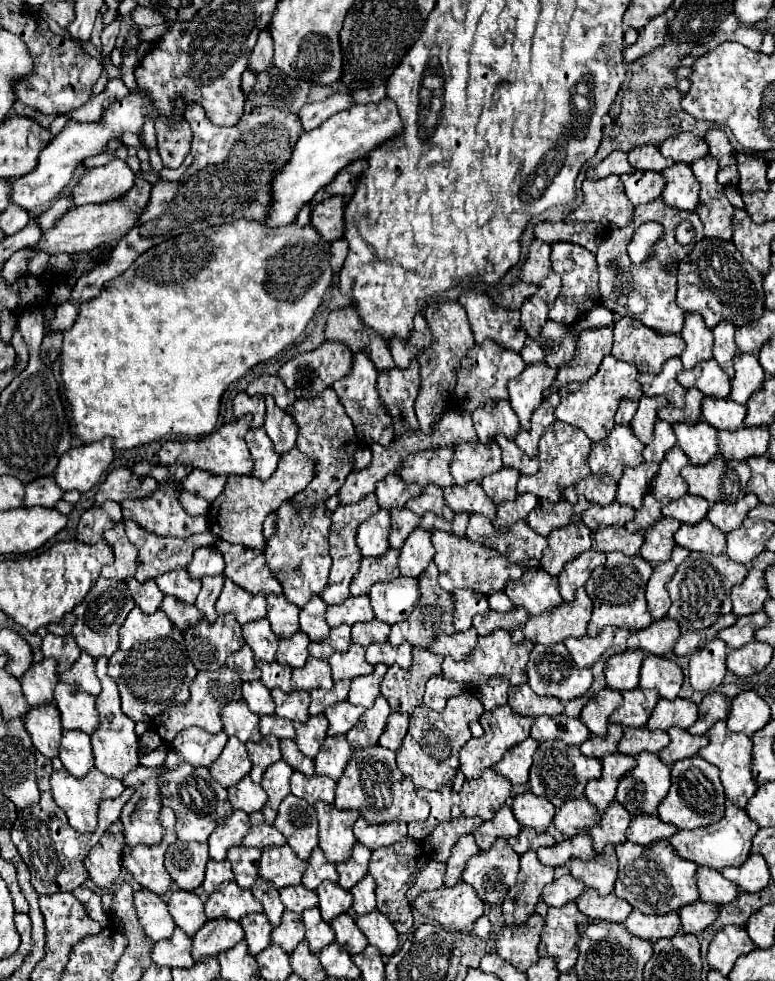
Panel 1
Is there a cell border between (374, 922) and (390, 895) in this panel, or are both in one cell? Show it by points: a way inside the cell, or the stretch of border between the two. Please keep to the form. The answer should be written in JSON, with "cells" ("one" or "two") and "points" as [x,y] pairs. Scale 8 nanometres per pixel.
{"cells":"two","points":[[377,908],[381,913],[383,913],[383,915],[386,915],[389,918],[389,921],[391,921],[393,927],[395,927],[397,933],[402,938]]}

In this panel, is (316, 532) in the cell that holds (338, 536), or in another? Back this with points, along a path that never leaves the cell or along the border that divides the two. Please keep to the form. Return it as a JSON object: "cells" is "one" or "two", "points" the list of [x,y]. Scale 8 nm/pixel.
{"cells":"two","points":[[320,595],[327,588],[330,568],[332,565],[332,557],[330,556],[330,547],[328,542],[329,531],[332,525],[331,516]]}

